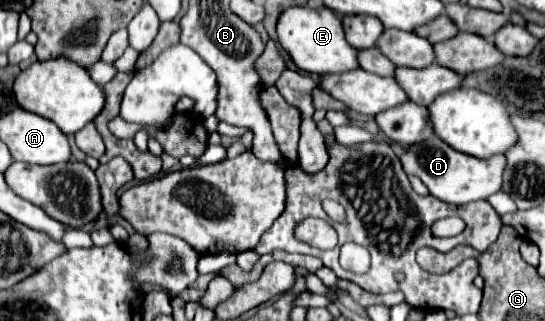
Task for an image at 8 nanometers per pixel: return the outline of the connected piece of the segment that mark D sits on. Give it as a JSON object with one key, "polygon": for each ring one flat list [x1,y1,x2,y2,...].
{"polygon":[[433,135,433,139,427,139,423,143,409,145,401,153,399,159,401,159,407,175,417,175,433,197,437,197,445,203,451,203,451,205,465,205,471,201,487,199,489,195,497,193,501,189,501,175,505,169,503,155,491,155,491,159,471,157,471,155,451,149,447,143,443,143,435,135]]}

